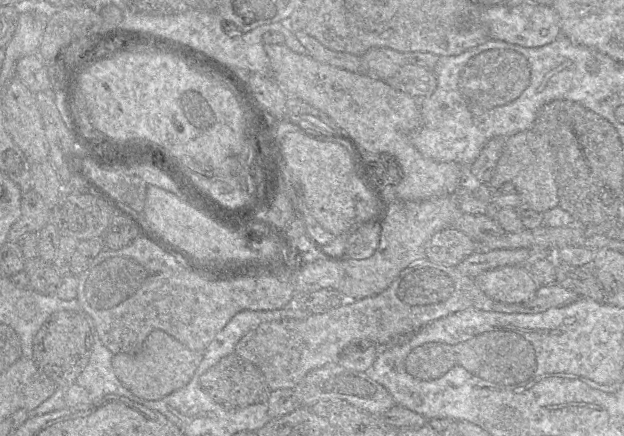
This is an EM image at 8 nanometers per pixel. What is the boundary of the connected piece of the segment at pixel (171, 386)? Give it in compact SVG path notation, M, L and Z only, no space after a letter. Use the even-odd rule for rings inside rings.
M154 330L138 352L113 355L112 366L119 381L134 395L146 400L158 400L190 382L203 354L188 349L162 330Z

